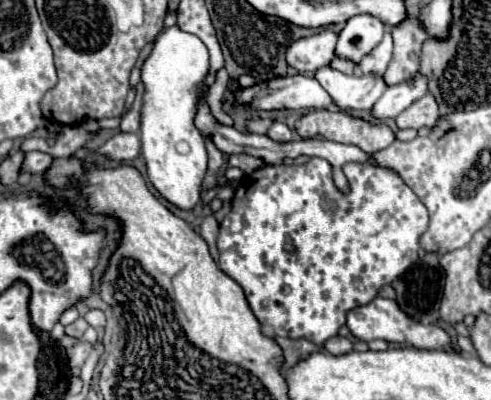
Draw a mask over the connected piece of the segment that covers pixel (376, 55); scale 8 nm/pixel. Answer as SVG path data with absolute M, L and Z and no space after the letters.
M389 28L385 30L383 40L367 54L361 58L359 66L363 72L375 72L375 74L383 74L389 66L389 58L393 56L393 38L389 34Z

